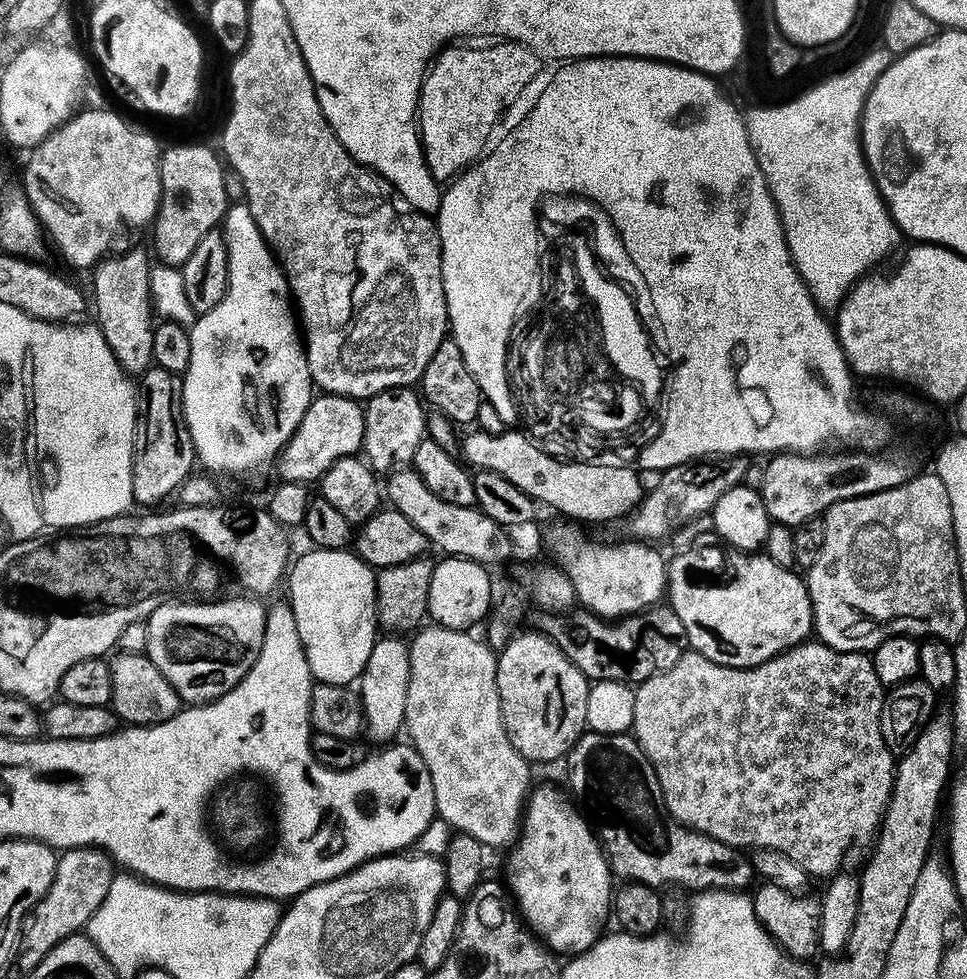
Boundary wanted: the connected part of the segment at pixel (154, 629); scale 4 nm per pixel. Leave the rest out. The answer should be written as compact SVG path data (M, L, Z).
M236 594L233 600L217 598L211 602L169 602L155 608L148 622L148 651L146 655L162 670L166 682L188 706L199 706L217 700L237 684L256 661L256 652L264 637L265 605L247 594Z

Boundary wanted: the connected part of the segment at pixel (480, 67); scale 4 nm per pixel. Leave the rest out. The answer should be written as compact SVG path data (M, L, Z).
M489 44L489 48L445 47L424 74L416 118L426 166L438 182L451 181L480 159L486 148L484 120L498 119L540 72L541 57L526 45Z

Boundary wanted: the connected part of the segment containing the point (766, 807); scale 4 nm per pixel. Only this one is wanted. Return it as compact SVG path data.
M805 642L796 644L792 648L787 648L786 651L780 652L774 658L762 662L757 668L731 668L730 666L722 666L718 662L710 662L710 658L706 658L697 652L686 650L682 654L682 658L678 658L678 662L674 662L674 666L670 666L670 670L655 672L654 675L646 678L641 684L635 685L634 691L636 694L634 698L634 718L632 719L630 732L631 735L635 736L636 741L640 743L640 748L646 754L648 761L654 766L654 774L662 786L664 804L668 808L668 812L678 823L685 824L685 826L692 828L695 832L703 832L704 835L714 838L718 842L729 844L731 848L739 848L741 850L773 848L774 850L778 850L782 854L794 858L794 862L798 862L798 866L802 866L809 877L812 878L816 878L816 876L824 876L823 878L835 876L837 872L845 867L844 859L847 858L848 851L855 844L865 844L865 846L868 846L875 841L880 821L884 811L888 809L888 803L892 797L897 757L886 746L886 738L882 738L882 702L884 701L886 686L880 681L878 674L874 674L871 655L863 652L839 652L819 642Z

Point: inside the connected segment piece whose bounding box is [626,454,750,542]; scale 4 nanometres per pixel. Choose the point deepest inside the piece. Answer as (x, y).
(685, 492)

